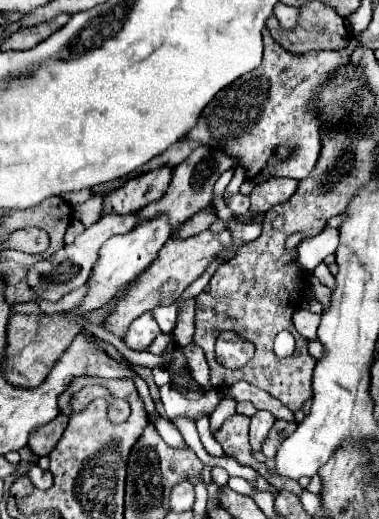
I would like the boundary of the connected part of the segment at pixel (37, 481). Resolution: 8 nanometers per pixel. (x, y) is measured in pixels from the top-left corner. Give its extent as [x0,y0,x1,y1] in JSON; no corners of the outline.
[28,466,52,490]

